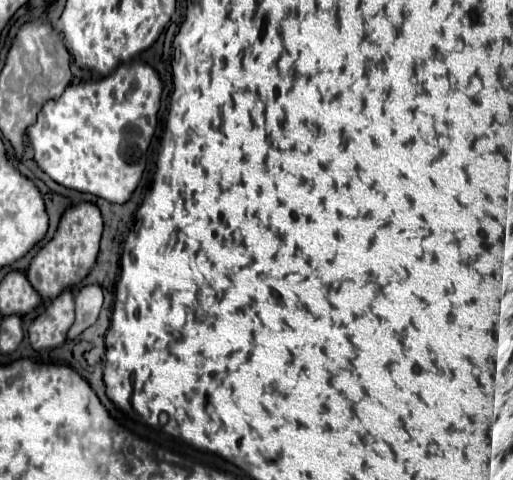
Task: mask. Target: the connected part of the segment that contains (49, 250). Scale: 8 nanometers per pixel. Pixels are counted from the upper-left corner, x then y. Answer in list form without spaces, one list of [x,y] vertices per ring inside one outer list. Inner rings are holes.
[[[81,202],[63,214],[53,240],[37,252],[37,256],[33,258],[27,270],[27,278],[31,286],[39,292],[43,300],[57,298],[63,290],[73,288],[91,272],[99,252],[101,230],[103,230],[103,218],[95,204]]]

